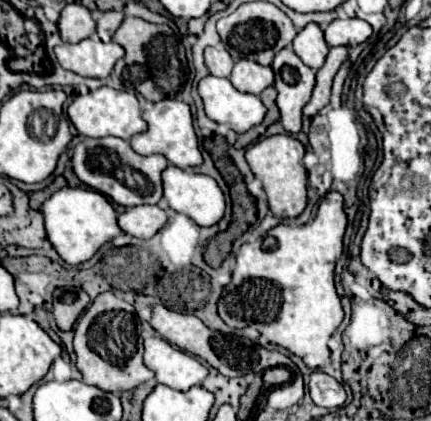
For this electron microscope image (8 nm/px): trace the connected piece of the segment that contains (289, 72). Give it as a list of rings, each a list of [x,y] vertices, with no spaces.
[[[291,46],[275,54],[273,64],[277,106],[281,110],[281,124],[289,134],[301,130],[301,108],[309,102],[315,86],[315,70],[305,66]]]

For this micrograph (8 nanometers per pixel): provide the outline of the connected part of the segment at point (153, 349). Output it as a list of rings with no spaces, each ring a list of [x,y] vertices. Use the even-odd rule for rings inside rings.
[[[163,338],[145,340],[145,366],[155,372],[159,384],[181,392],[201,384],[209,374],[207,368],[191,354],[173,348]]]

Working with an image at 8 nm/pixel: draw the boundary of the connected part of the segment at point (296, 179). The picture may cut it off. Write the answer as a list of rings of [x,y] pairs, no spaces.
[[[275,134],[263,138],[255,146],[249,146],[245,158],[253,170],[253,174],[263,182],[263,190],[269,200],[269,210],[283,220],[297,218],[307,206],[307,170],[303,166],[305,148],[299,140],[289,134]]]

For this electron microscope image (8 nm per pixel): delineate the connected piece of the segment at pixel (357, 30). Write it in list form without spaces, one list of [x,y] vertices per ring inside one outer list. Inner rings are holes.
[[[337,18],[325,30],[329,46],[357,46],[371,36],[371,26],[359,18]]]

